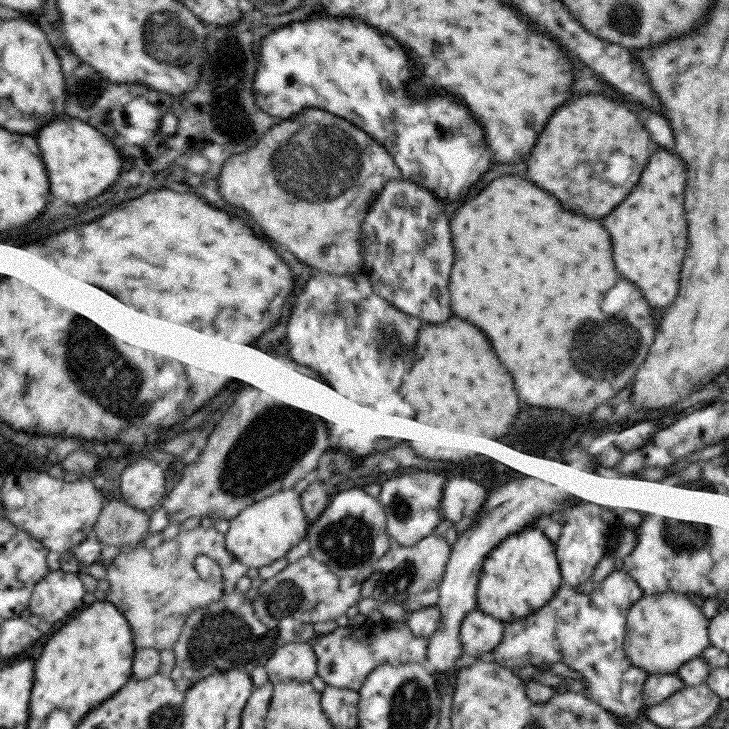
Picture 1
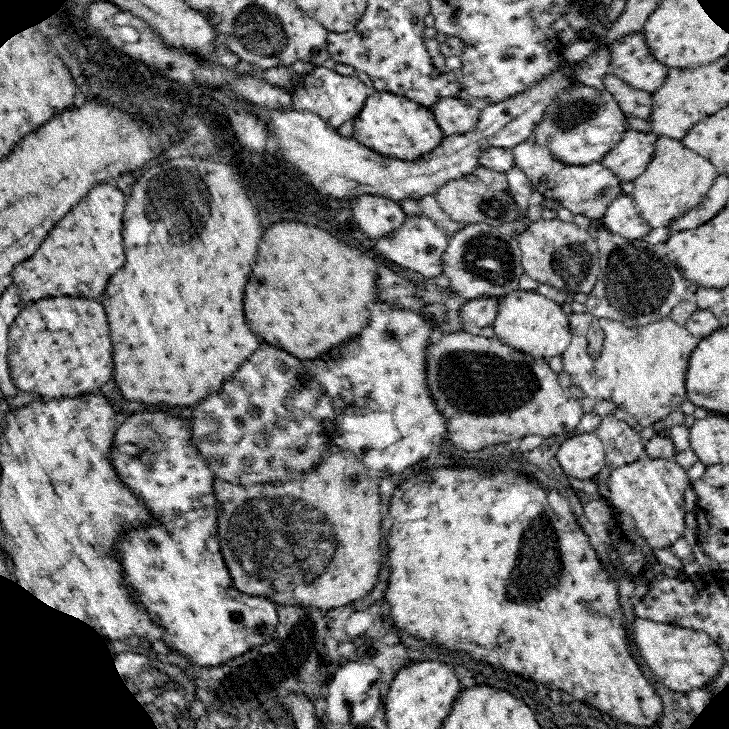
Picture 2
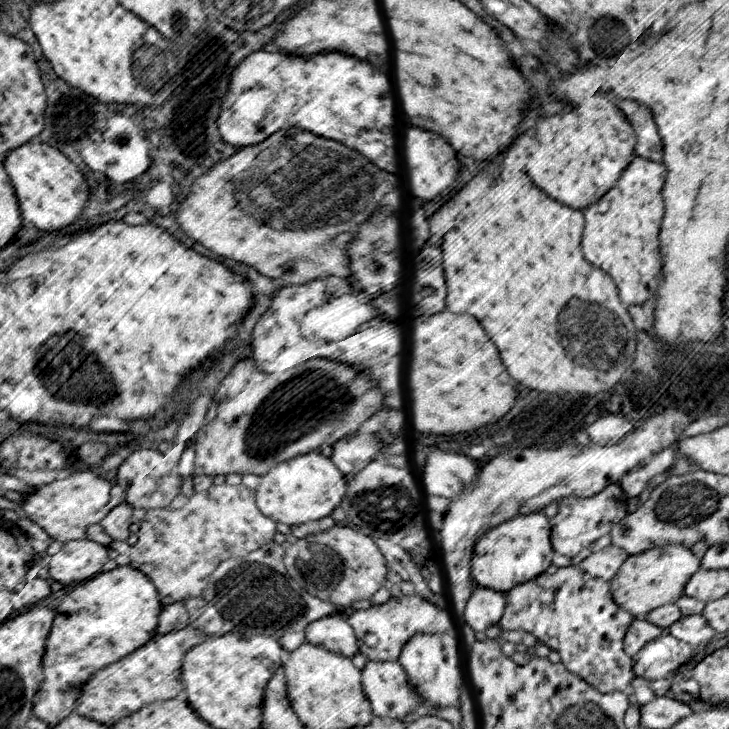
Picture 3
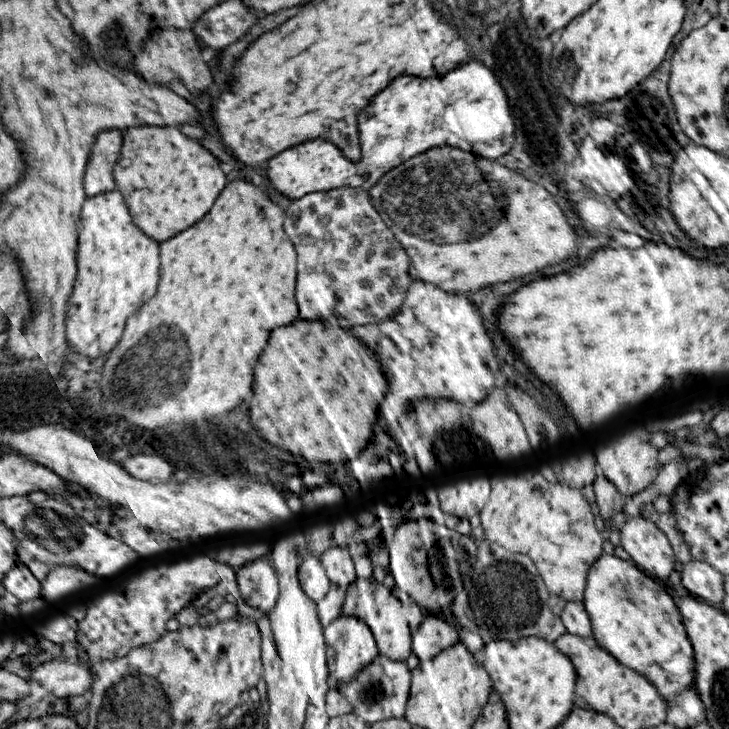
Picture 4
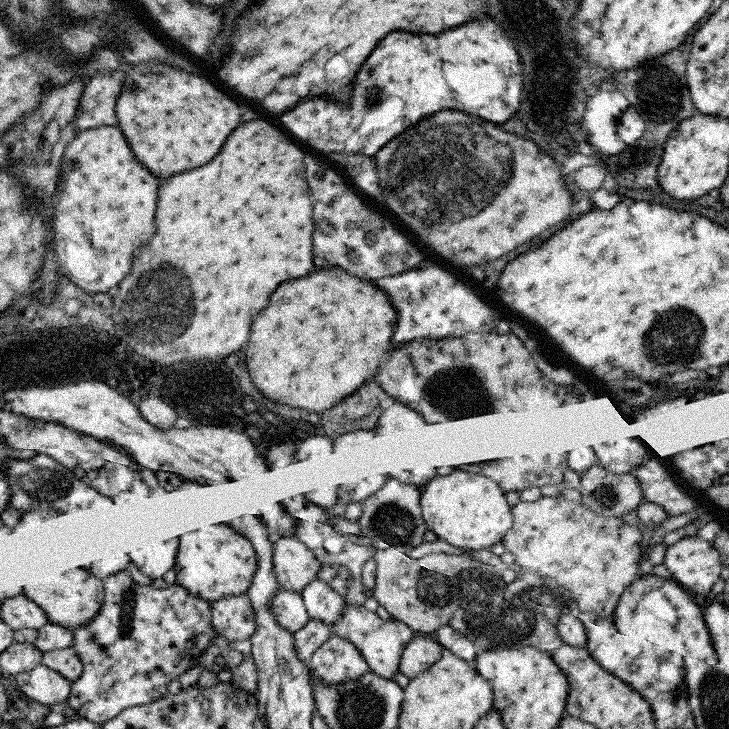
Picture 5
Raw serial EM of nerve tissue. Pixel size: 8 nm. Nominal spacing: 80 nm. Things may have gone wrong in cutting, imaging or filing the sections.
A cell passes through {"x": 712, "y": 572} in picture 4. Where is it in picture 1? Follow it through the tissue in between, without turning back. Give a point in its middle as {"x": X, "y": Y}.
{"x": 17, "y": 636}

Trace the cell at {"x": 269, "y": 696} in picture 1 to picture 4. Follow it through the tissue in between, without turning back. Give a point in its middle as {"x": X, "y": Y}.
{"x": 491, "y": 728}

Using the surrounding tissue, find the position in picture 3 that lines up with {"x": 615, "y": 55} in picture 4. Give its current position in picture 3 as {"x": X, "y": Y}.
{"x": 95, "y": 52}

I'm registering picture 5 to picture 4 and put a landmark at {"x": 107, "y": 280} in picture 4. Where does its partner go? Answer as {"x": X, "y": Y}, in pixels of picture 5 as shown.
{"x": 98, "y": 214}

